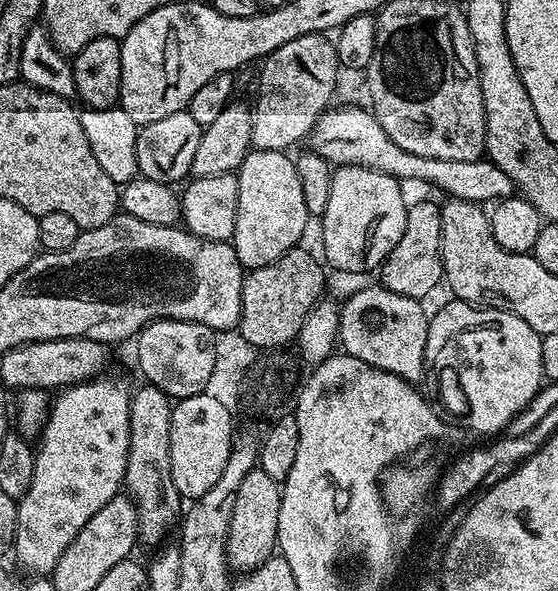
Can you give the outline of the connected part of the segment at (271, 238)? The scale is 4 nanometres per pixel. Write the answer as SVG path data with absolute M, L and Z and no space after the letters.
M253 149L242 161L236 180L238 217L230 240L232 248L246 269L270 265L303 240L300 238L310 222L293 156L283 151Z

